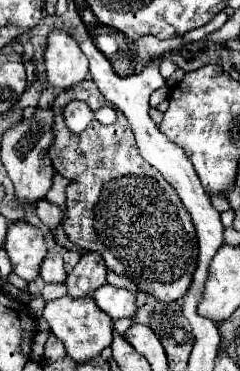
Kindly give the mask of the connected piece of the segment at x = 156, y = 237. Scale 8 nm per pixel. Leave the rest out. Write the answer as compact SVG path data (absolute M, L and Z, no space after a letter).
M83 80L75 88L63 90L55 102L55 124L53 124L53 144L49 146L49 158L59 174L69 180L67 186L67 216L61 222L65 236L83 250L95 250L103 256L105 266L119 276L125 276L137 284L137 288L145 294L155 296L161 302L177 302L181 300L193 278L193 270L197 266L197 236L193 224L189 222L189 214L181 204L173 186L149 164L141 158L133 132L125 122L121 110L117 110L117 120L111 126L103 126L99 120L93 120L83 132L71 132L63 122L63 106L69 100L83 100L91 110L99 110L109 106L105 98L101 98L93 80Z

